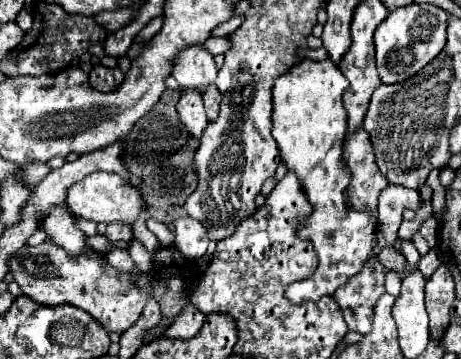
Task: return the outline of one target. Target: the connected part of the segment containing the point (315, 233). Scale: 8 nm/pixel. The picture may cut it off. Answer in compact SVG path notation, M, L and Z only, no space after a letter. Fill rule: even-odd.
M305 59L299 65L291 67L287 73L279 75L275 79L273 87L273 139L277 141L277 147L281 151L281 161L289 171L293 171L313 207L311 215L305 221L297 221L295 233L301 239L307 239L313 243L313 249L319 257L317 271L309 279L301 279L295 283L289 283L285 289L285 297L293 305L301 305L305 301L319 301L325 295L333 295L337 287L345 285L347 279L353 279L357 271L371 259L371 249L373 249L373 235L377 233L377 217L371 211L357 211L349 207L345 189L349 187L349 167L345 167L345 157L343 157L343 141L345 141L345 131L347 131L347 111L343 107L343 91L349 87L347 79L339 71L335 63L325 61L311 61Z

